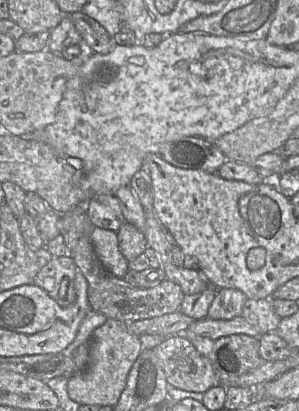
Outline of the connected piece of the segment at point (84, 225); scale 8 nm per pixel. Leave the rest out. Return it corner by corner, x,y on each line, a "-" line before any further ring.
86,203
77,205
70,211
59,215
59,232
70,251
70,256
78,270
88,282
88,301
92,310
122,323
149,319
179,311
185,294
181,287
169,279
152,288
138,288
123,278
109,273
98,260
91,241
94,229
87,211

